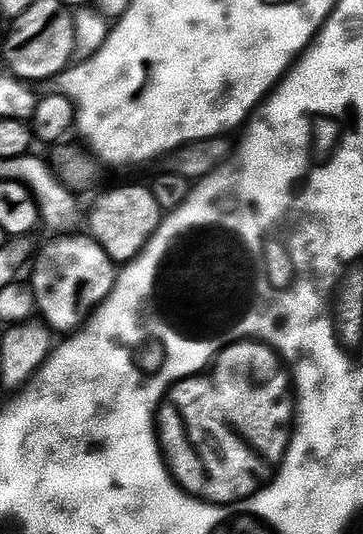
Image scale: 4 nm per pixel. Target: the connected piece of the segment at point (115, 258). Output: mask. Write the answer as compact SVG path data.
M148 184L145 185L121 185L118 189L109 189L97 202L93 205L93 210L88 210L87 225L89 221L88 236L92 237L95 243L99 243L99 247L103 247L103 251L107 251L107 255L115 263L128 263L134 261L137 256L147 247L147 243L155 235L155 231L161 225L163 220L163 210L159 207L158 201L155 199L152 188Z

